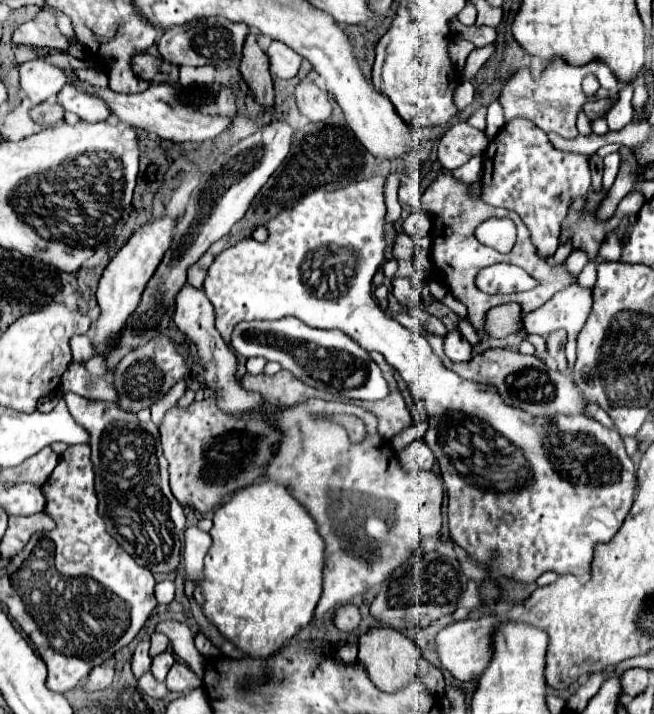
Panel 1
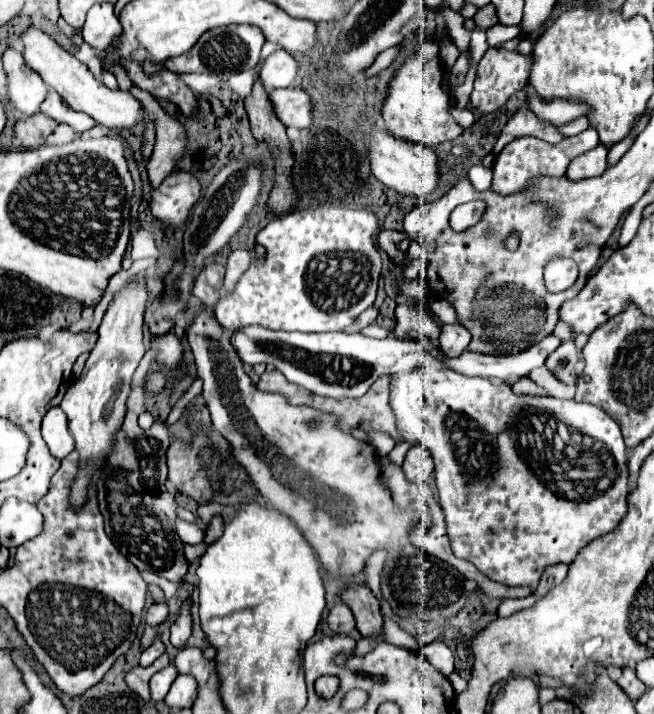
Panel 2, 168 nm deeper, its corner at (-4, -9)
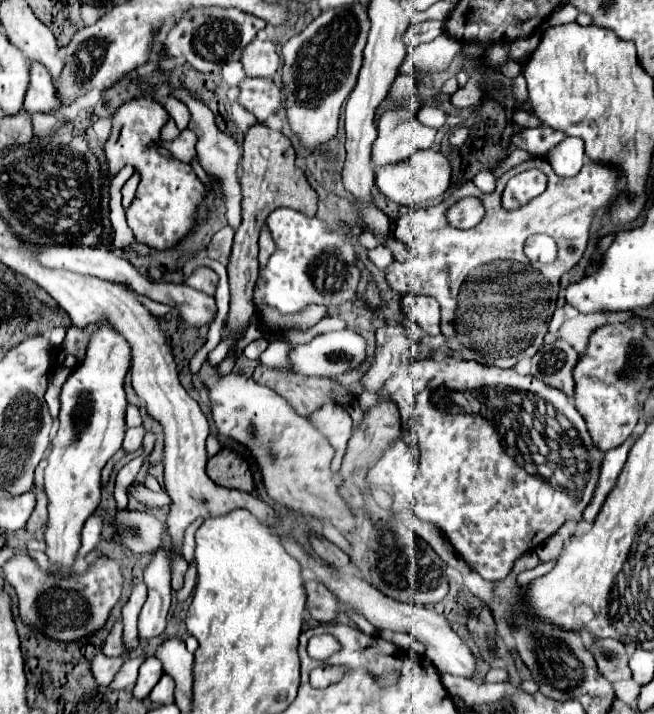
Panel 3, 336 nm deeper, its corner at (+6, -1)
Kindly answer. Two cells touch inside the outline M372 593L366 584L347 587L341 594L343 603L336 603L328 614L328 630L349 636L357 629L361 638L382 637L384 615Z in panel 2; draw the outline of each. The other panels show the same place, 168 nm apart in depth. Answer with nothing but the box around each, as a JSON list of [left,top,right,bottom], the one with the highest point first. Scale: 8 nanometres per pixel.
[[341,584,384,638],[327,603,356,636]]

